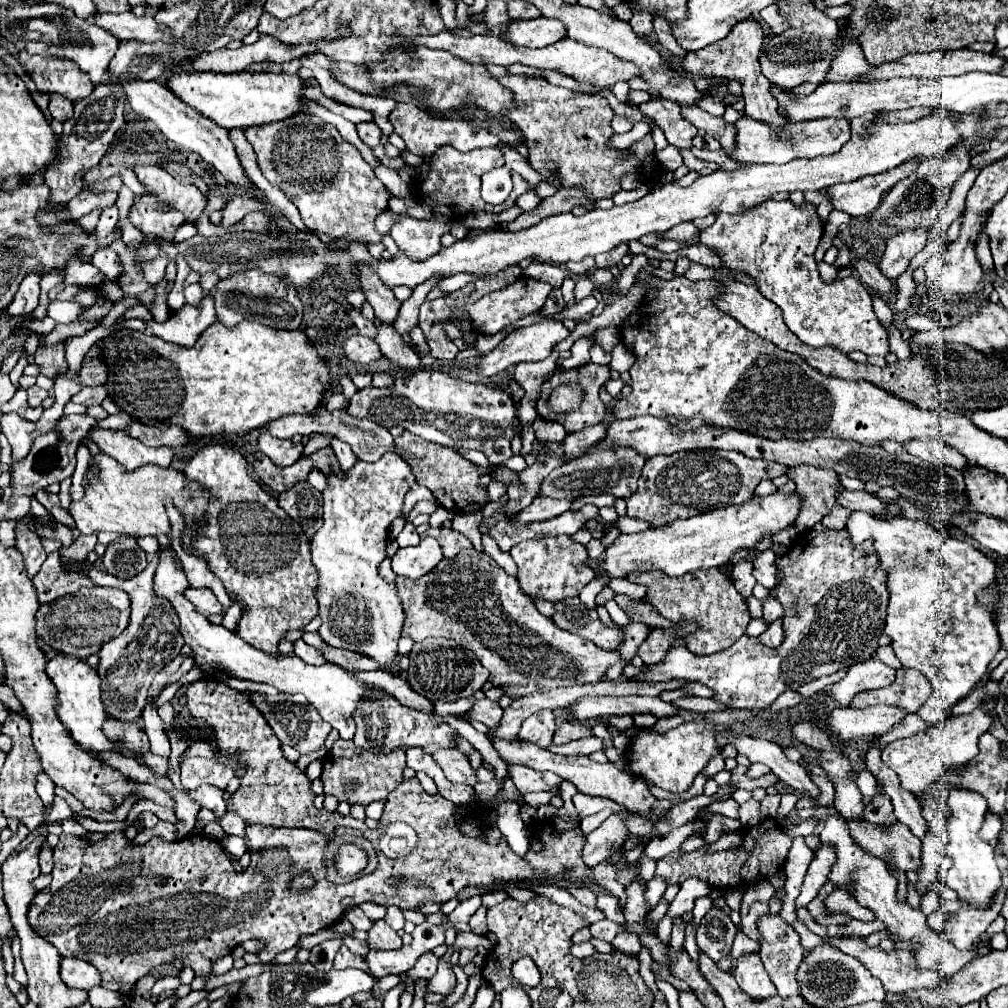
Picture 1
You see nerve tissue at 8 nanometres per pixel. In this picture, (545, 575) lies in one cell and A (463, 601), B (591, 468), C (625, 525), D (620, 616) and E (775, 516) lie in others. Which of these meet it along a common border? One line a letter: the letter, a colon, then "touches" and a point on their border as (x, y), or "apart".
A: touches (523, 592)
B: apart
C: apart
D: apart
E: touches (589, 566)

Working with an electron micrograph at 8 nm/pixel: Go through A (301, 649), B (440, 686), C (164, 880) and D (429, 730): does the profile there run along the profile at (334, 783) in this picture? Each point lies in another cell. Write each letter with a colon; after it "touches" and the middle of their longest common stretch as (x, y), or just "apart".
A: apart
B: apart
C: touches (393, 790)
D: touches (374, 751)

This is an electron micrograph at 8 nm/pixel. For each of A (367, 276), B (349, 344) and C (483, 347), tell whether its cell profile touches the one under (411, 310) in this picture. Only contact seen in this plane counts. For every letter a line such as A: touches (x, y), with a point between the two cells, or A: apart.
A: touches (397, 312)
B: apart
C: apart

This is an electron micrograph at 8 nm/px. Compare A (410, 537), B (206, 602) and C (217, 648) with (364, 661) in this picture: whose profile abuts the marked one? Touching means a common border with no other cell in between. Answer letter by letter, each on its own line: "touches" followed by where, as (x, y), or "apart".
A: apart
B: apart
C: touches (341, 667)

